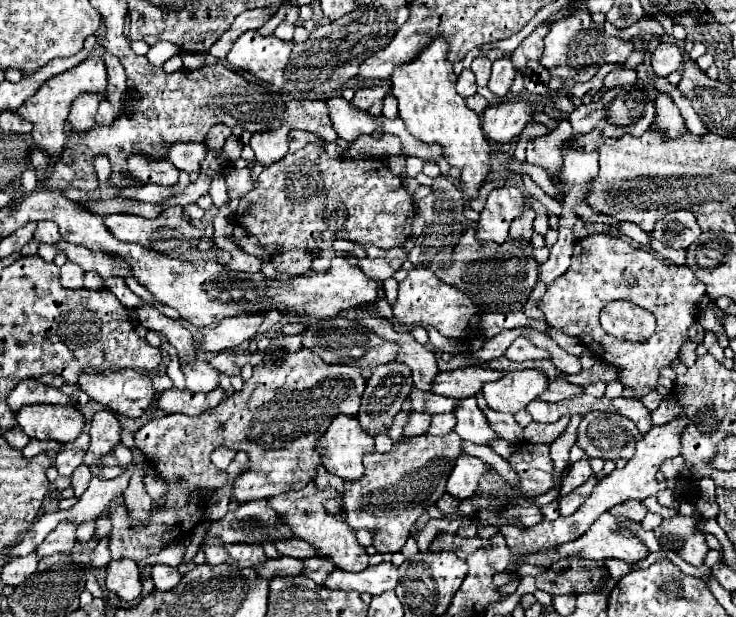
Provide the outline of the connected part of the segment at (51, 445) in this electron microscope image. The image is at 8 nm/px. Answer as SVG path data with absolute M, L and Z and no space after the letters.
M31 440L25 448L23 448L23 456L25 458L33 458L41 452L59 452L61 444L59 442L39 442L39 440Z

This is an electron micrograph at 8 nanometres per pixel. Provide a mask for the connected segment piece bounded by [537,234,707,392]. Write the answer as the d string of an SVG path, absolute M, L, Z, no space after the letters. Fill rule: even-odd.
M589 234L575 242L569 270L547 286L537 306L553 328L577 336L599 360L613 364L623 386L635 392L651 392L657 386L659 372L677 360L681 346L689 340L689 328L697 320L697 304L705 294L705 284L691 268L667 264L655 254L635 248L621 238ZM611 300L627 300L655 314L657 330L645 344L627 342L603 332L599 312L601 306L607 306Z

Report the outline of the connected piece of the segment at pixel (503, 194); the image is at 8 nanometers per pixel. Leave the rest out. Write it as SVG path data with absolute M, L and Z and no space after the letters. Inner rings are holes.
M515 186L495 188L487 196L485 210L477 220L477 240L493 240L503 244L507 240L511 222L521 216L523 206L529 204L529 194Z

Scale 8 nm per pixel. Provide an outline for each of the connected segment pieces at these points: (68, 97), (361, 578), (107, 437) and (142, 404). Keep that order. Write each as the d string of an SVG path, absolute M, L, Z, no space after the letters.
M91 56L87 60L83 60L79 66L57 74L53 78L49 78L31 98L27 98L23 102L23 106L17 110L19 116L23 116L25 120L33 122L33 140L37 146L41 146L43 150L47 150L49 154L59 154L61 148L65 146L65 136L63 136L63 124L67 120L71 102L83 94L83 92L105 92L107 88L107 74L105 74L105 66L103 60L99 56Z
M383 562L379 566L367 566L359 574L341 572L335 570L323 586L333 590L357 590L357 592L369 592L371 596L393 590L397 586L397 568L391 562Z
M99 410L93 416L91 430L89 430L91 442L89 442L89 450L85 452L85 460L83 460L83 464L91 468L93 476L99 476L101 472L101 466L103 466L101 458L105 454L111 454L113 448L119 444L119 430L121 426L113 412Z
M125 368L125 370L119 370L119 372L101 370L97 374L81 372L79 390L85 392L91 400L95 400L95 402L107 406L109 410L113 410L115 414L121 414L121 416L127 416L127 418L139 418L149 408L149 404L151 404L151 400L155 396L151 378L147 374L131 370L131 368Z

